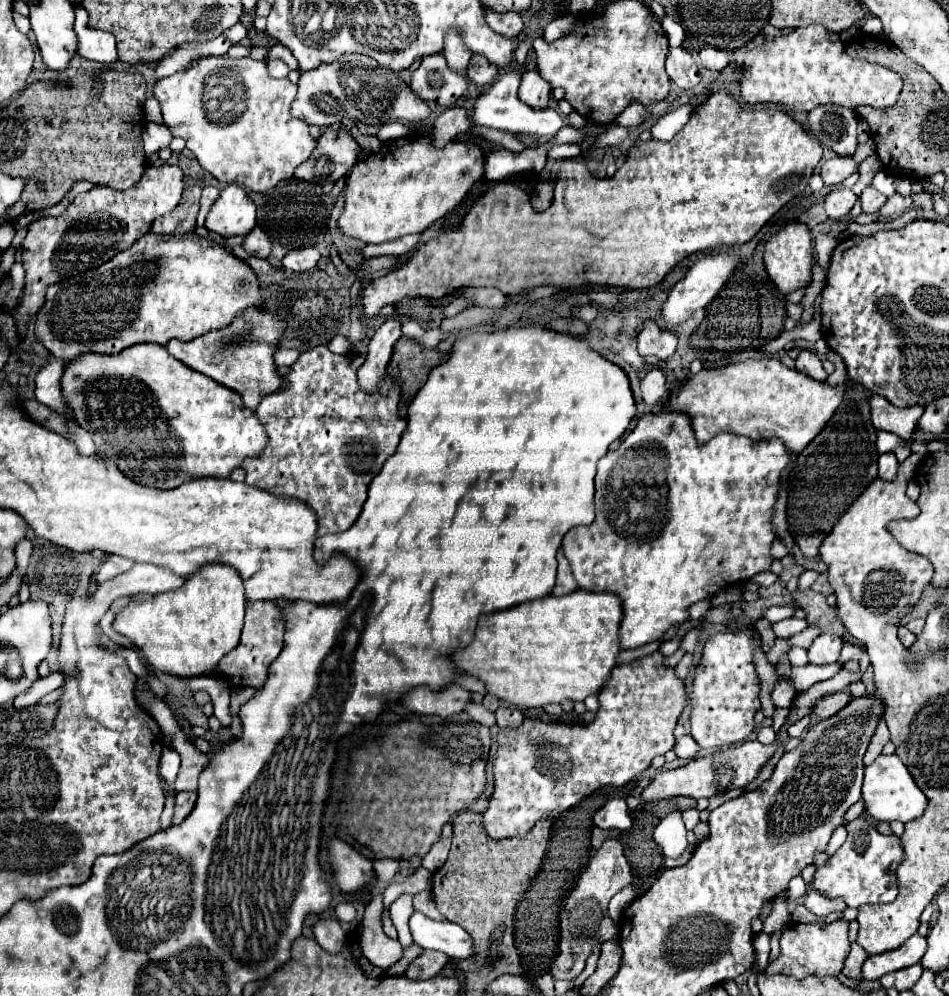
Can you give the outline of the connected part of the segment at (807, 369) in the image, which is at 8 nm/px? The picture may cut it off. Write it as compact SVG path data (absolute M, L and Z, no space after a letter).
M807 349L801 351L801 355L797 357L797 371L799 373L805 373L817 381L825 381L827 379L827 373L821 365L821 359L815 355L815 353L809 353Z

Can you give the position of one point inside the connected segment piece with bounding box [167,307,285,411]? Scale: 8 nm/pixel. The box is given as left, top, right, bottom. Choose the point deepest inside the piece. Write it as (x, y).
(240, 356)

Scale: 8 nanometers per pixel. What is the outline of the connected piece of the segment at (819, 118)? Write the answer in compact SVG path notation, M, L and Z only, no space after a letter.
M839 105L815 107L807 113L807 131L827 149L841 157L857 149L857 117L851 109Z

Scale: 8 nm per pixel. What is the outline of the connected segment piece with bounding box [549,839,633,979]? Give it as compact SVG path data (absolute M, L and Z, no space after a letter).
M607 839L591 857L575 889L569 893L565 909L559 913L559 953L549 971L553 979L575 979L583 971L585 961L595 945L617 939L617 923L609 917L607 903L619 889L627 887L629 883L633 883L633 873L623 855L623 845L617 839Z

